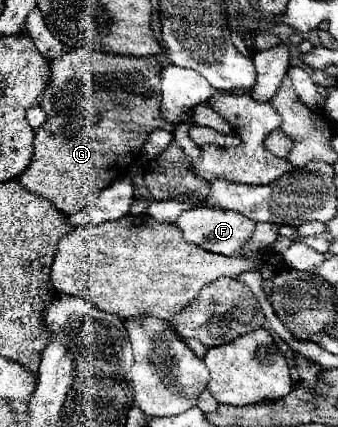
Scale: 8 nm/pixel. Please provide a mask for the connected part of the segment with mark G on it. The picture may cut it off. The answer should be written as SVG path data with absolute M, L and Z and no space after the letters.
M69 49L63 57L59 59L53 59L53 65L49 67L51 69L51 75L49 75L49 85L45 87L45 91L41 93L41 101L39 105L43 107L43 111L51 111L47 113L47 119L45 123L35 129L35 153L33 153L33 159L29 163L29 167L25 169L25 175L19 177L21 185L45 199L49 199L61 213L65 215L73 215L77 213L79 209L85 207L85 203L89 203L89 199L95 199L99 195L101 189L105 189L113 179L117 177L123 177L129 173L129 167L131 167L131 161L137 161L139 159L139 153L141 153L141 147L145 143L145 139L149 137L151 131L155 129L167 129L173 133L175 125L171 123L165 123L165 119L161 119L161 111L159 111L159 105L161 105L161 69L163 65L159 63L159 59L153 55L153 57L133 57L133 55L109 55L109 53L101 53L101 51L91 51L91 49Z

